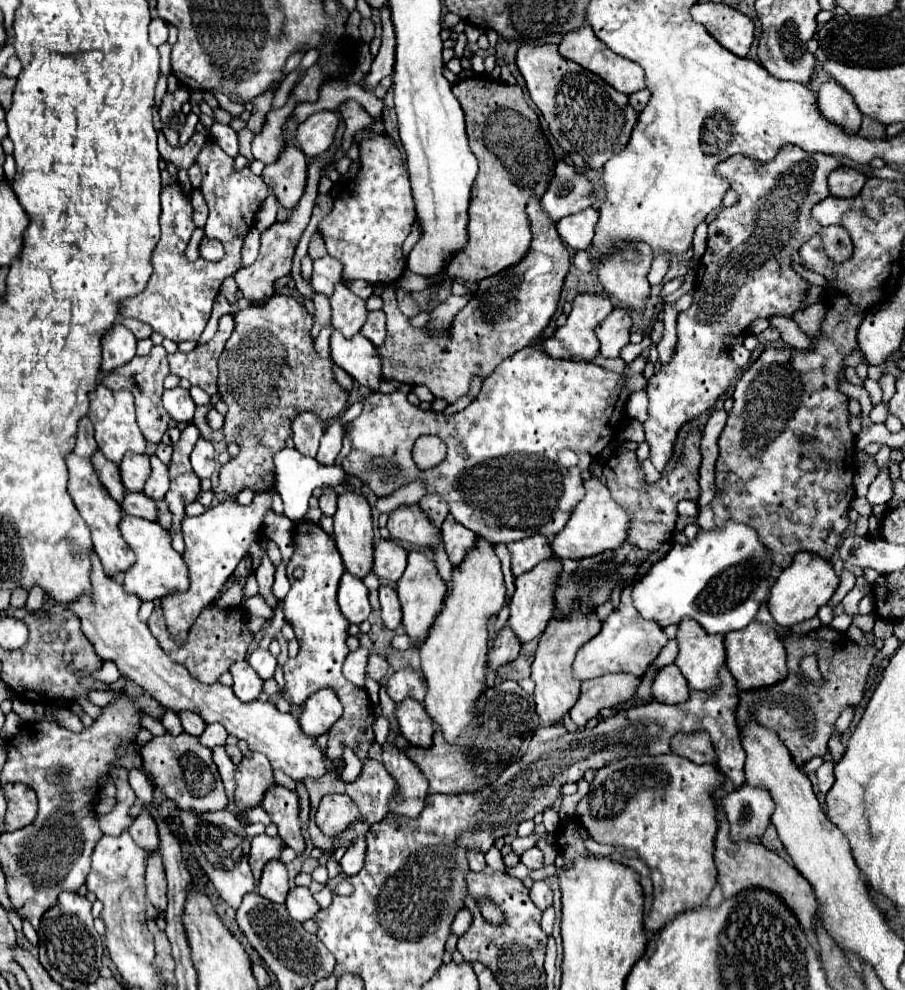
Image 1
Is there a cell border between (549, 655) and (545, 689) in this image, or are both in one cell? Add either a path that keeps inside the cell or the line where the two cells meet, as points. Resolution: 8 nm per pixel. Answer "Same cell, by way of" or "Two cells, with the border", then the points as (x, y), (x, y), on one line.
Same cell, by way of (547, 687)

